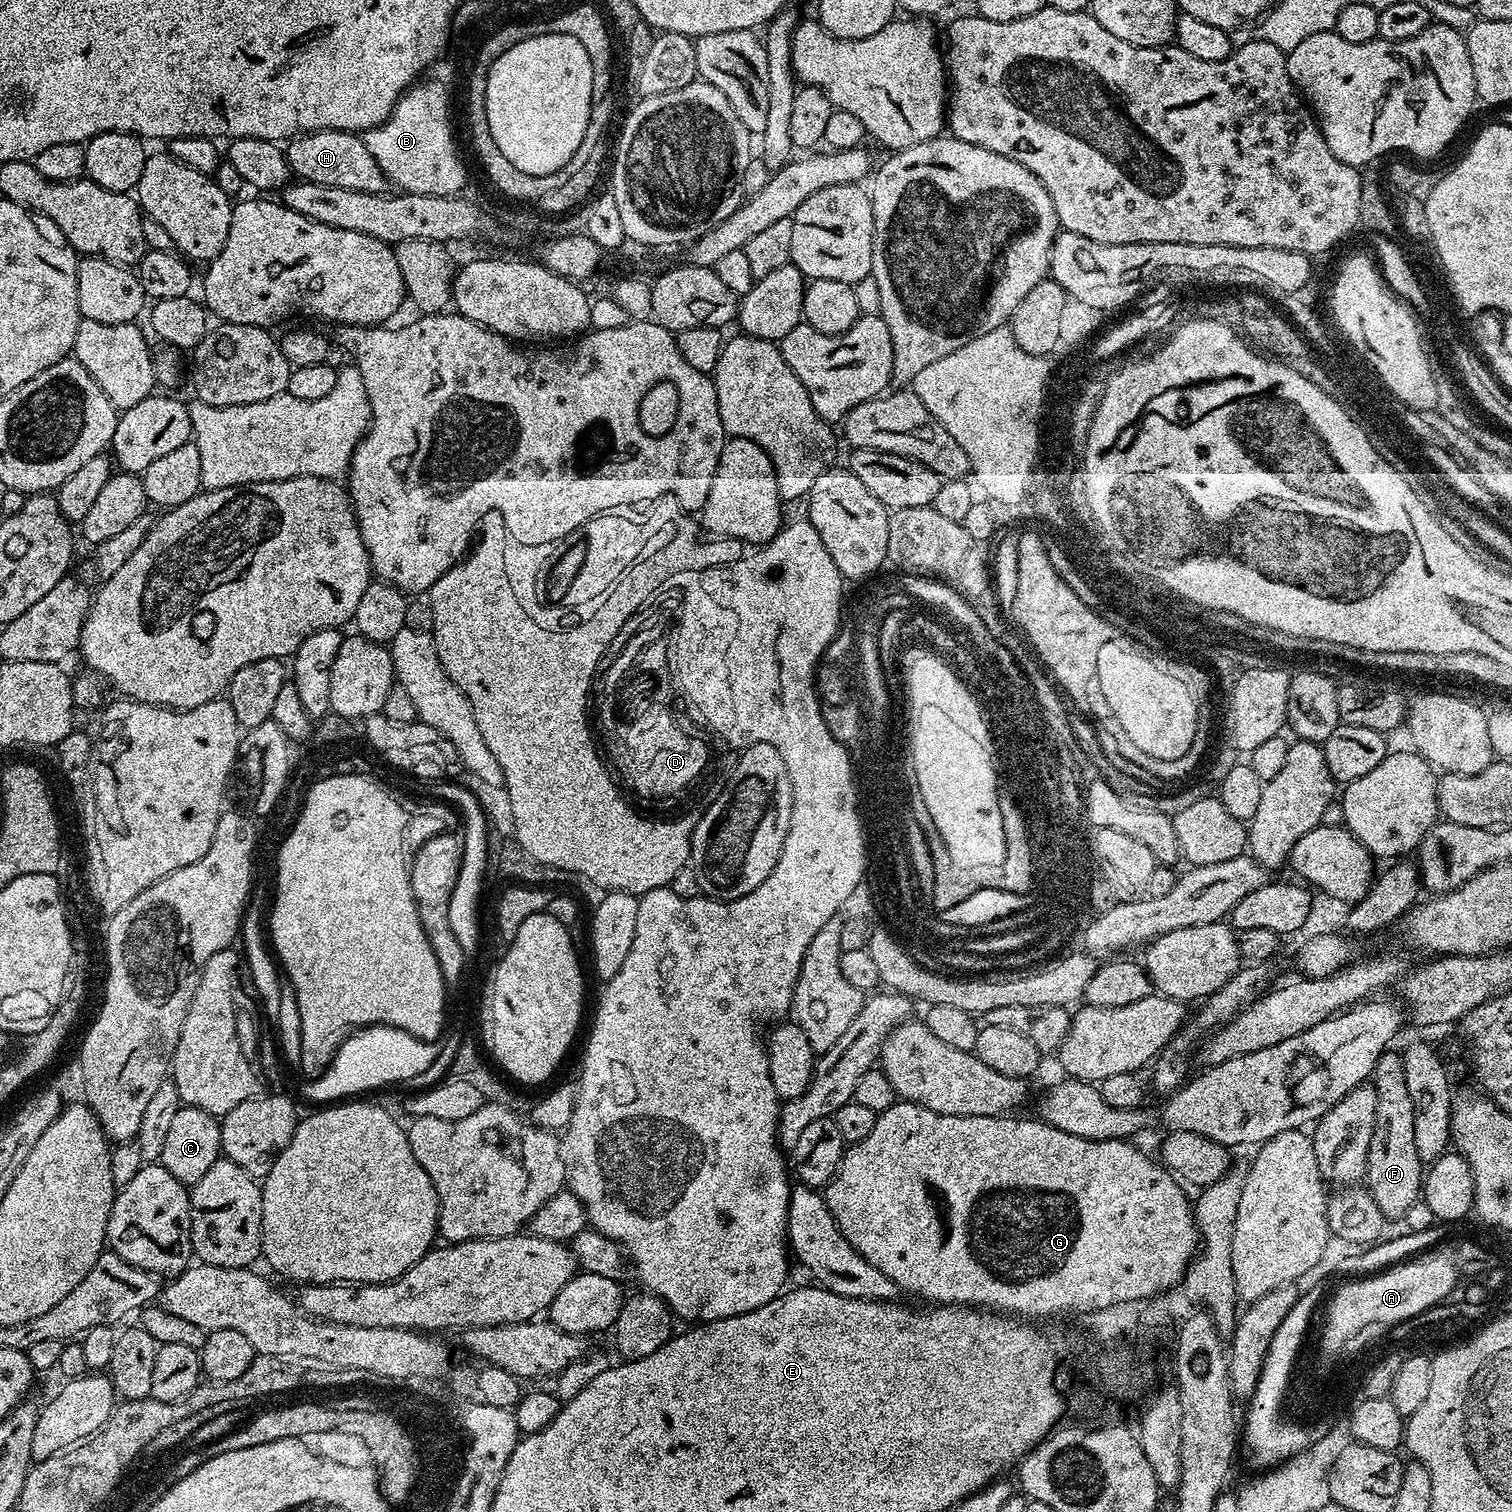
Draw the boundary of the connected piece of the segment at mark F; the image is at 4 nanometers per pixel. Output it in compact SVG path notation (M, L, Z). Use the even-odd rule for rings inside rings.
M1389 1050L1378 1058L1370 1077L1376 1091L1374 1134L1370 1134L1370 1154L1366 1158L1366 1189L1386 1218L1403 1218L1406 1210L1422 1196L1422 1165L1418 1146L1414 1146L1414 1102L1406 1087L1404 1058L1399 1051Z

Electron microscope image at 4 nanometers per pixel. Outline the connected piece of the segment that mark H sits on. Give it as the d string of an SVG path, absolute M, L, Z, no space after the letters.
M338 130L305 132L287 141L286 155L291 173L309 184L321 184L327 188L354 190L375 196L389 191L389 177L374 158L374 154L366 150L363 135L355 132Z

